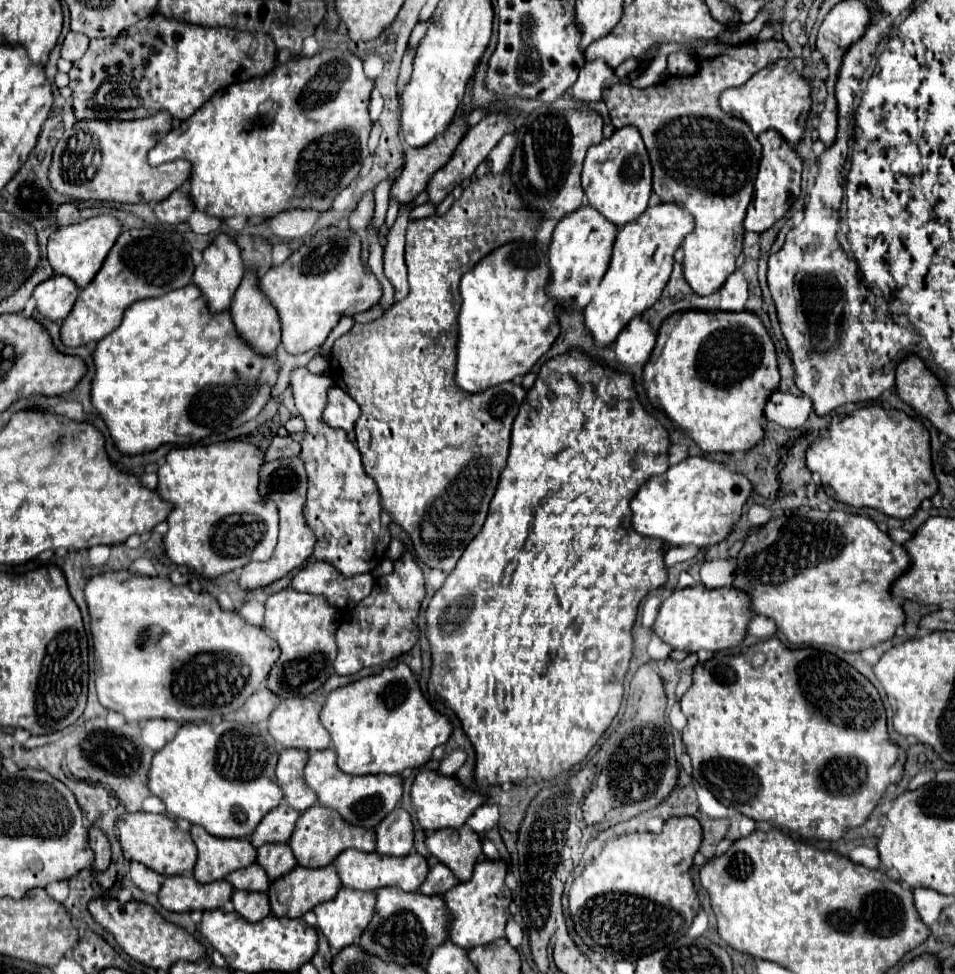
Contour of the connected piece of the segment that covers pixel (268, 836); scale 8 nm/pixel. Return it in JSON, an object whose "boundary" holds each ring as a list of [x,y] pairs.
{"boundary":[[[282,802],[276,810],[270,810],[262,818],[258,828],[250,836],[250,844],[256,846],[256,848],[260,848],[262,844],[286,844],[288,836],[292,834],[292,828],[294,828],[298,816],[300,814],[296,810],[288,808]]]}

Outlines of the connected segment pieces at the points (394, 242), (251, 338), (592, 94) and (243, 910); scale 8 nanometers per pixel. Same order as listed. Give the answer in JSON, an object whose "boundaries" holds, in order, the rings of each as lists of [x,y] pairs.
{"boundaries":[[[[408,212],[398,214],[394,228],[388,232],[388,242],[384,248],[384,274],[396,288],[394,300],[402,300],[408,294],[408,282],[406,282],[406,264],[404,264],[404,236],[408,226]]],[[[246,272],[246,276],[240,282],[240,288],[236,290],[236,296],[232,300],[230,316],[234,320],[238,336],[260,356],[272,356],[280,344],[280,322],[276,316],[276,308],[268,304],[268,298],[262,296],[258,288],[258,278],[254,272]]],[[[594,60],[584,64],[570,94],[574,100],[580,102],[602,102],[604,90],[618,82],[620,82],[618,76],[604,60]]],[[[234,892],[232,894],[234,912],[238,912],[248,922],[258,922],[266,916],[270,916],[270,904],[268,896],[262,892]]]]}

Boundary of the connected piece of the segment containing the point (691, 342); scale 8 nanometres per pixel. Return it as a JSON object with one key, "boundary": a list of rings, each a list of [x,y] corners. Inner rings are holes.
{"boundary":[[[676,312],[668,316],[658,330],[656,346],[650,360],[644,366],[642,386],[648,402],[664,412],[676,430],[686,434],[704,454],[712,452],[748,452],[754,448],[764,430],[760,418],[764,416],[764,404],[780,382],[776,352],[770,334],[762,320],[752,312]]]}

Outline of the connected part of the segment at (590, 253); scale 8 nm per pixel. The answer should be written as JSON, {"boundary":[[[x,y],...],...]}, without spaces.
{"boundary":[[[580,206],[572,216],[564,216],[556,224],[554,238],[550,244],[550,282],[546,284],[548,298],[566,312],[582,312],[594,296],[612,256],[612,244],[616,238],[616,226],[608,224],[594,208]]]}

